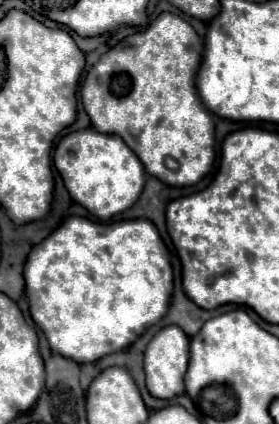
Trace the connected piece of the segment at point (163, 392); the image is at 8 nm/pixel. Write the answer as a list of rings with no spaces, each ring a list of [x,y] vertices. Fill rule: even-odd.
[[[168,325],[152,337],[152,341],[144,351],[144,373],[150,395],[156,399],[172,399],[176,395],[182,395],[186,367],[188,367],[188,335],[180,327]]]

